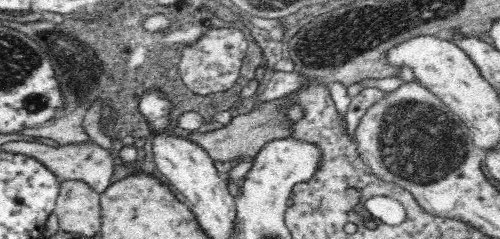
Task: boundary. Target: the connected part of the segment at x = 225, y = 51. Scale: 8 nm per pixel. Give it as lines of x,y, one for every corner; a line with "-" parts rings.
211,23
195,43
184,46
176,68
189,92
209,98
228,93
238,78
248,41
236,27
215,28

